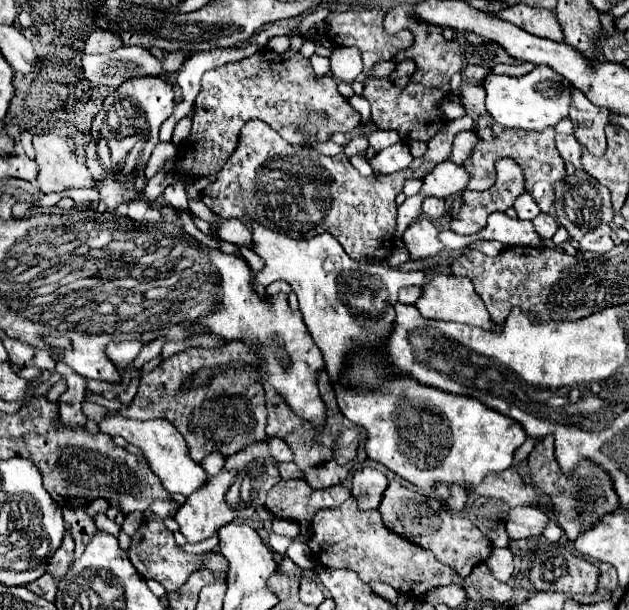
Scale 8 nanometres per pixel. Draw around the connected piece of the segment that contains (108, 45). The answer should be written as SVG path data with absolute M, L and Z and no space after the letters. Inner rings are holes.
M95 30L95 38L91 40L91 36L85 40L83 52L85 54L103 54L103 52L111 52L115 48L121 48L123 42L111 34L111 32L103 32L103 30Z

